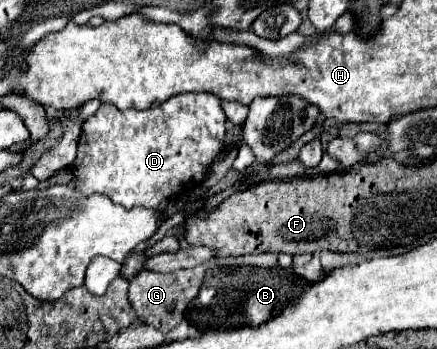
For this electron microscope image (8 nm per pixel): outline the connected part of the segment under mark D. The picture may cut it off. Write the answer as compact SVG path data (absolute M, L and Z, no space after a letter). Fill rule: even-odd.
M184 93L164 103L162 119L150 117L150 111L120 111L102 103L82 125L78 155L70 165L74 189L86 197L100 193L126 209L158 209L164 199L200 187L216 159L228 153L220 103L210 93Z

